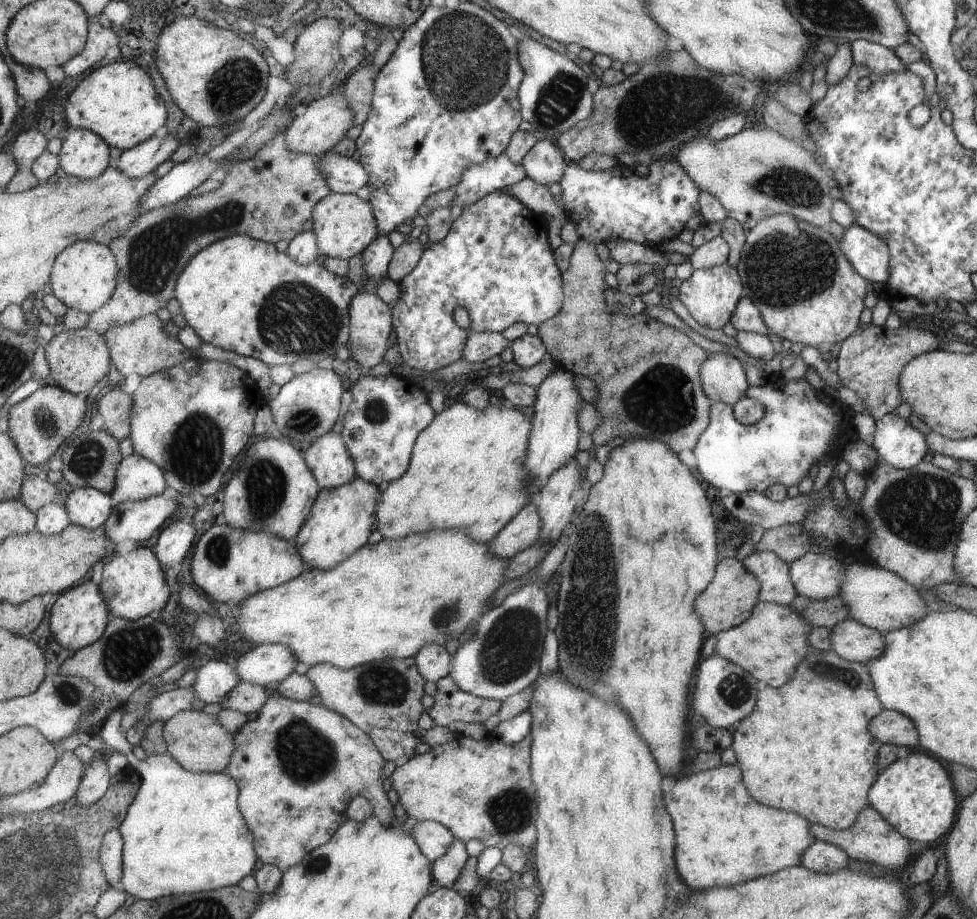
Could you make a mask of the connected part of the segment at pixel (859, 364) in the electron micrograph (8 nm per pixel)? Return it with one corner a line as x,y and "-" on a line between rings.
863,326
840,342
836,356
837,376
843,386
855,392
858,400
866,406
868,415
876,421
884,414
895,411
902,402
897,382
901,369
916,356
939,348
939,340
941,338
937,333
924,329

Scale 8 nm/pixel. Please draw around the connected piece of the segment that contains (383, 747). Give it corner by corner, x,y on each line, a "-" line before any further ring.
374,728
369,736
391,764
399,763
411,756
415,744
420,742
420,737
416,734
400,733
391,729

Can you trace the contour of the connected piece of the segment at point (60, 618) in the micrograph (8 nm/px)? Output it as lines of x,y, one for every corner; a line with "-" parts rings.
91,580
62,593
51,609
49,628
54,640
65,649
74,651
97,642
113,618
104,595
102,588

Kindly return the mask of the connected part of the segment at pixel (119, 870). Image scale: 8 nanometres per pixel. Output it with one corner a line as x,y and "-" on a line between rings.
120,827
111,829
104,836
104,846
100,855
109,882
113,887
120,887
124,877
124,838

